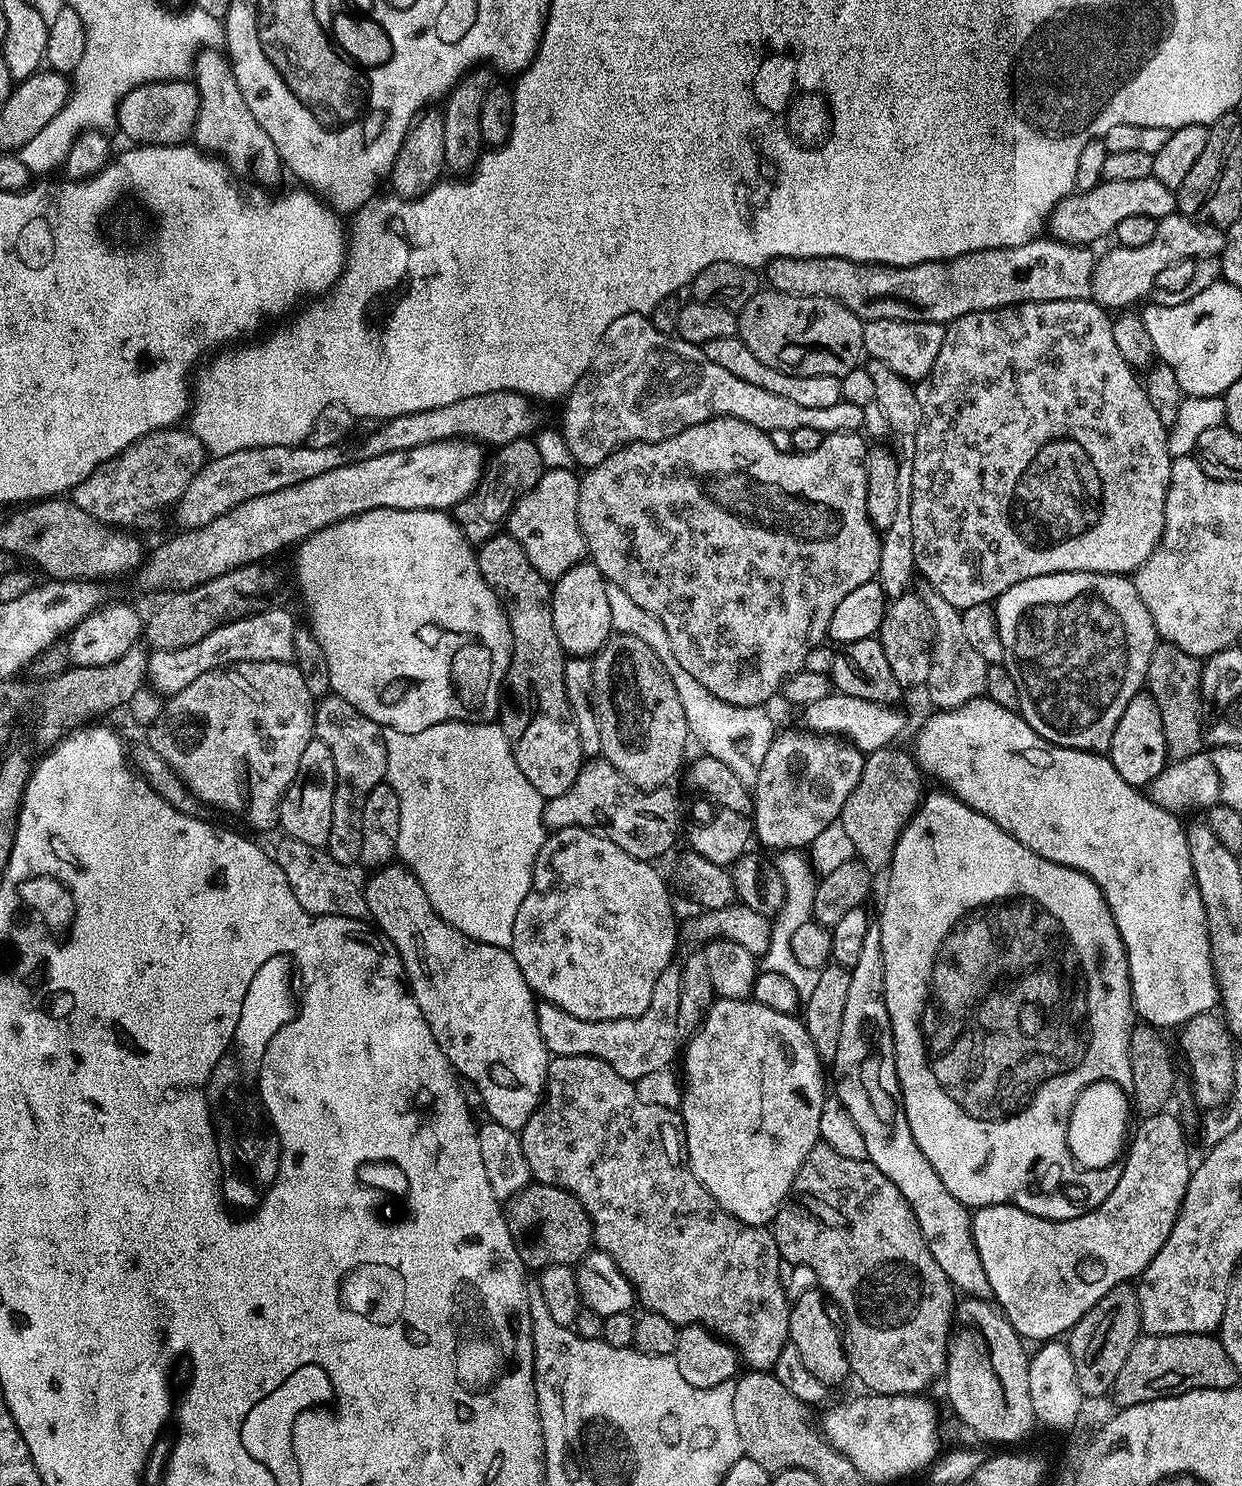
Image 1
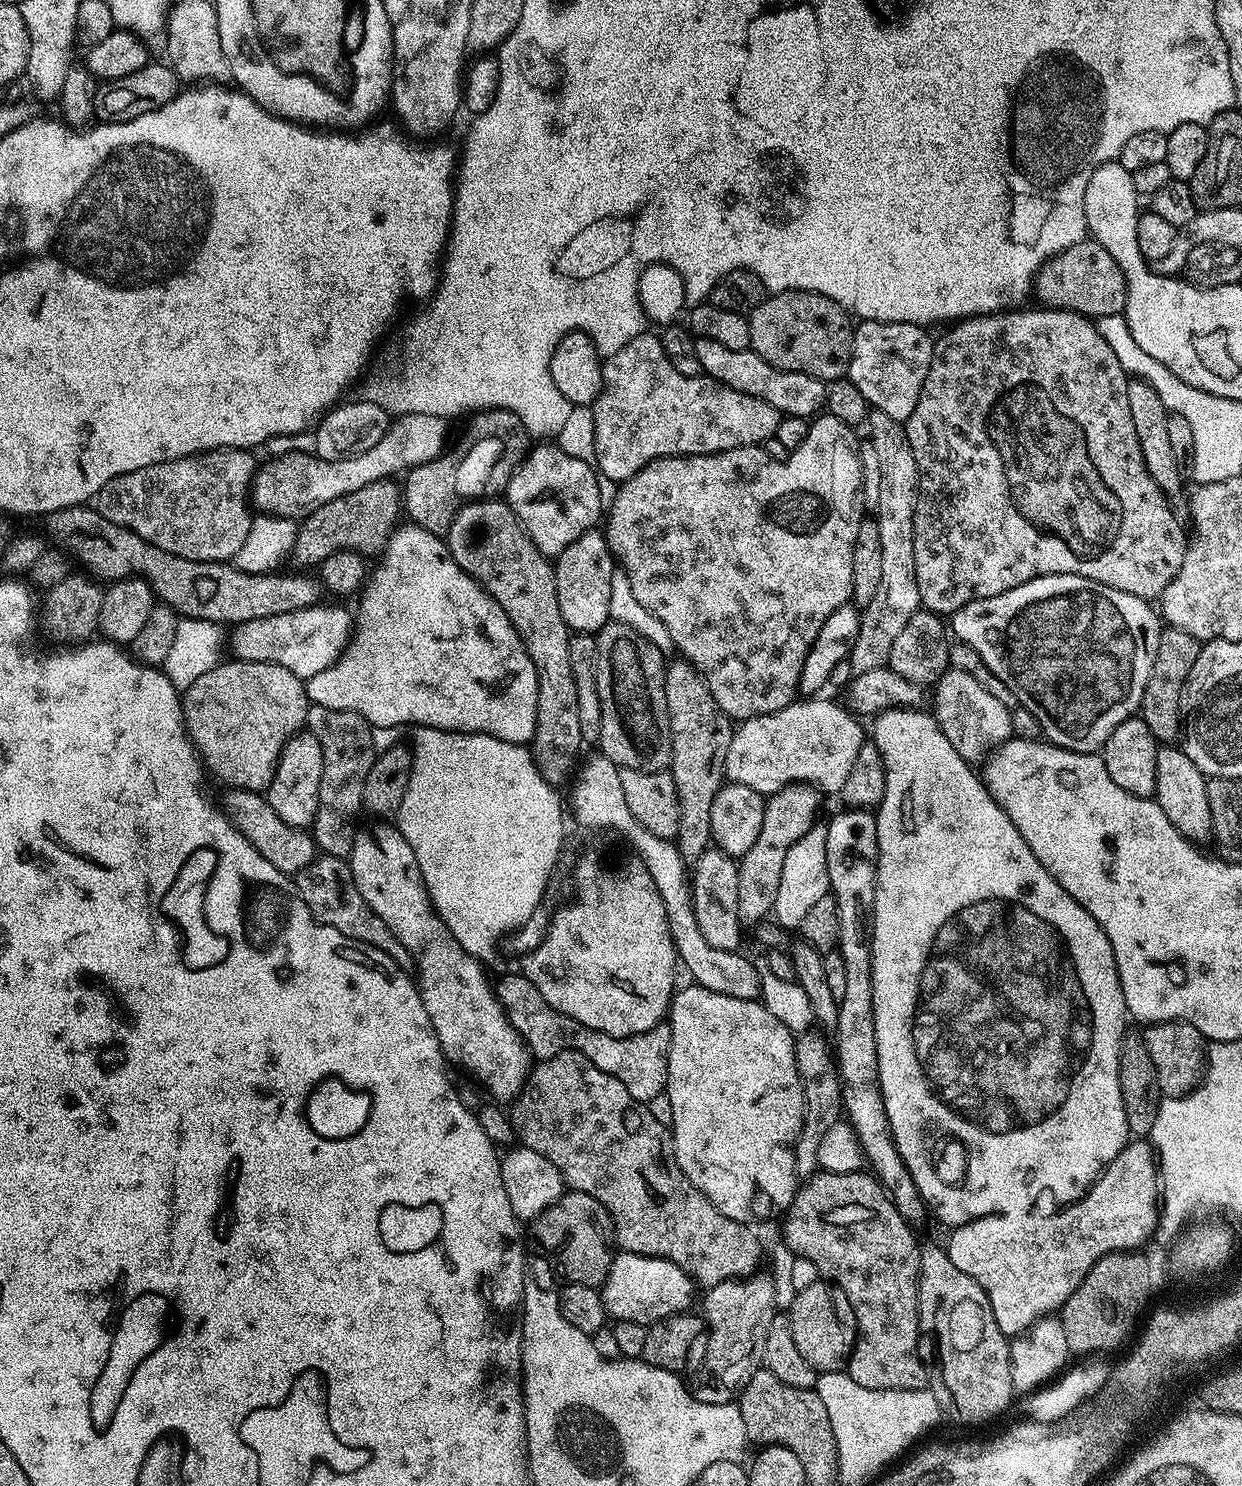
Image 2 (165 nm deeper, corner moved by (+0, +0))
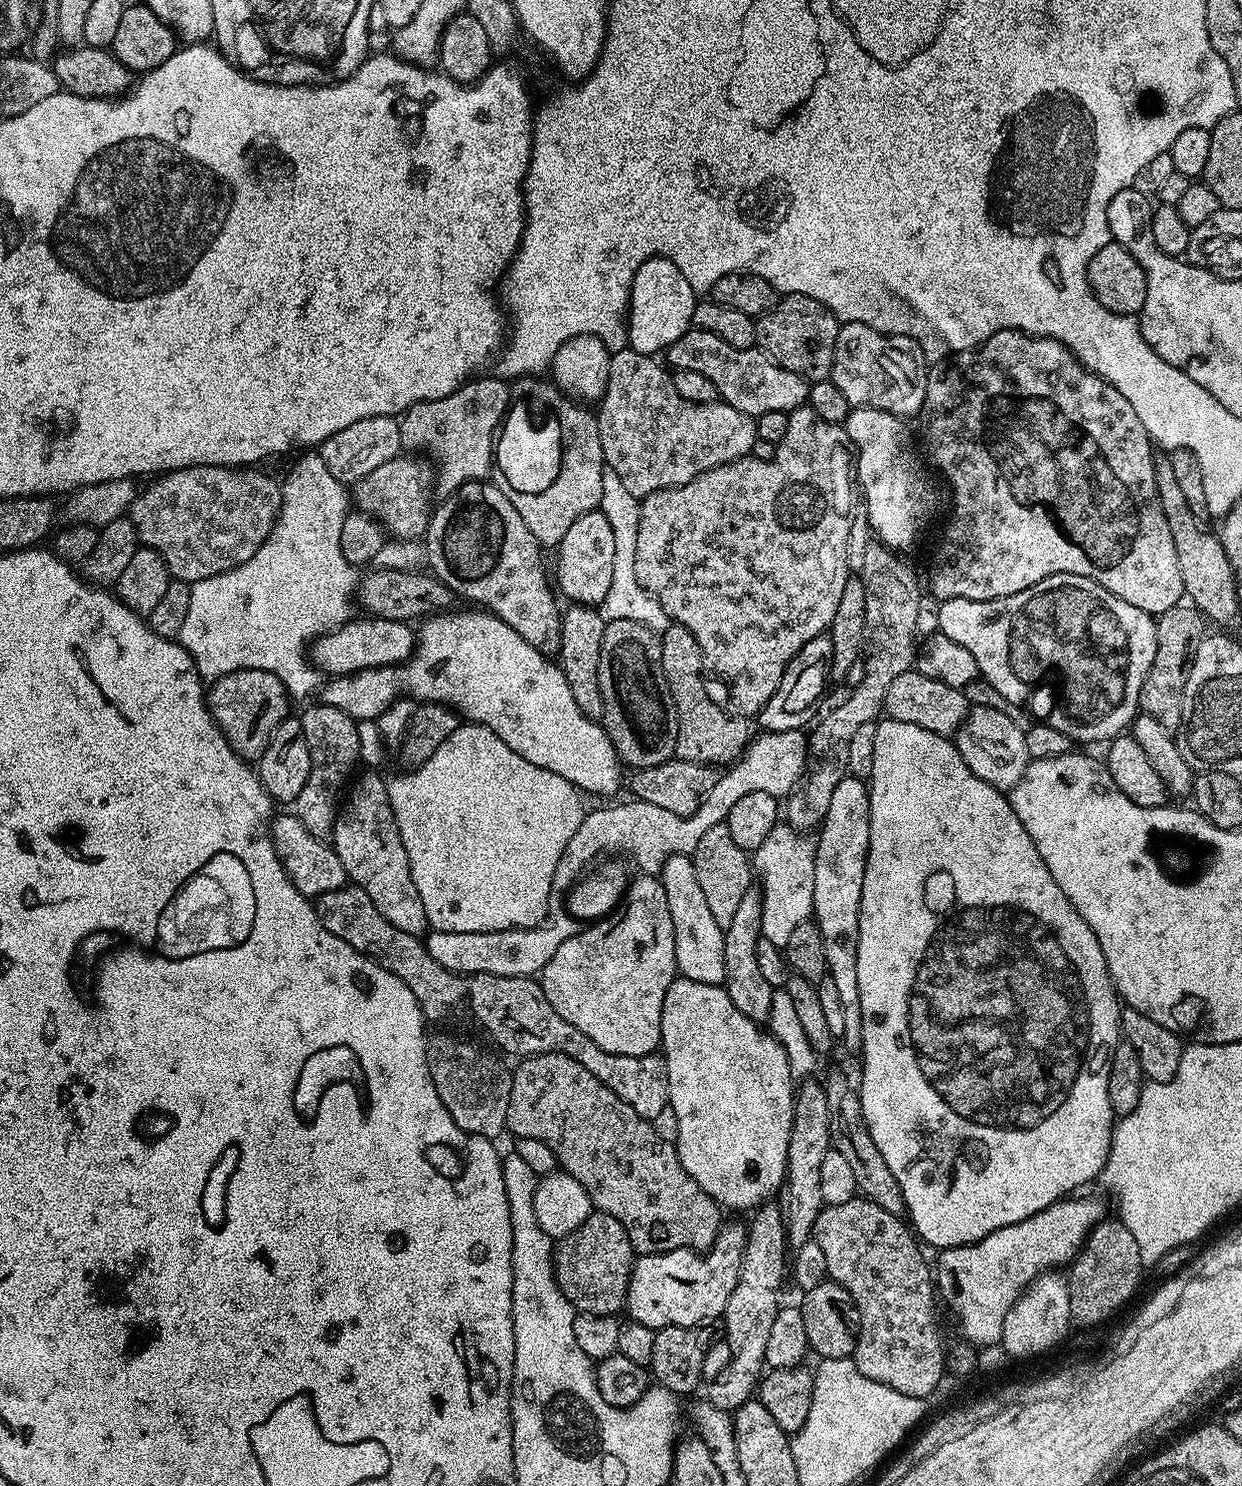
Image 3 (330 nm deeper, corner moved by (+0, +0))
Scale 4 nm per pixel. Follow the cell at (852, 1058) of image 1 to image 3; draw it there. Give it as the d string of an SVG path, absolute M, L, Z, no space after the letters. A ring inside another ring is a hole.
M849 774L842 778L842 782L838 782L834 795L830 797L830 810L826 810L826 818L818 829L818 835L820 838L815 841L812 916L822 934L822 946L826 950L826 974L834 978L834 986L838 986L838 998L842 998L842 1015L846 1018L842 1040L856 1050L862 1042L862 1010L858 1002L860 903L870 842L870 802L865 781Z

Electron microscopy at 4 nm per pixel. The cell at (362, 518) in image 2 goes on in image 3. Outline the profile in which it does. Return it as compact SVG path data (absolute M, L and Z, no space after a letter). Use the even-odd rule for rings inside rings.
M408 454L390 458L390 462L382 462L378 470L370 470L366 478L357 480L350 492L355 507L379 520L398 540L420 540L428 531L428 522L434 511L433 469L423 468L416 460L419 459Z

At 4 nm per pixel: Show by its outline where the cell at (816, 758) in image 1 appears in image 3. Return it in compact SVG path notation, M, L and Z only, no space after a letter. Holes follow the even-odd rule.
M749 890L738 905L738 911L734 914L734 922L724 929L724 971L723 987L728 992L730 1002L746 1014L757 1025L763 1025L770 1014L770 1002L774 989L766 978L762 978L762 970L758 970L758 942L762 939L762 912L763 898L756 890Z

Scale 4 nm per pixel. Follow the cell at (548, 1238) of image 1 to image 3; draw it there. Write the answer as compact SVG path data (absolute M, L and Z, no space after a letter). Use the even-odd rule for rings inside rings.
M593 1210L586 1218L586 1222L582 1222L582 1226L578 1226L578 1230L559 1237L555 1241L552 1254L552 1269L556 1275L557 1286L577 1312L586 1314L616 1316L625 1311L633 1263L632 1243L626 1230L622 1230L622 1222L618 1222L618 1218L599 1210Z

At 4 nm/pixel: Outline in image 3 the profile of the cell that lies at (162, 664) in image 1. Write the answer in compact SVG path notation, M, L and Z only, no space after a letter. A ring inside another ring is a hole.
M353 618L341 628L335 628L324 636L317 636L310 644L310 660L321 673L329 677L351 676L354 672L364 672L368 668L393 668L395 664L403 664L416 651L417 633L411 623L403 620L377 620L375 618Z

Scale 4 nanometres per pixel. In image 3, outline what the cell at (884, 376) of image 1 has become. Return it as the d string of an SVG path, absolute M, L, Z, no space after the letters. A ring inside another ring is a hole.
M872 542L866 550L865 561L858 571L858 577L865 586L866 592L866 624L864 636L864 649L862 659L866 666L866 678L858 682L856 688L851 689L847 694L848 700L841 702L837 708L832 708L824 717L819 717L815 725L816 733L810 736L810 759L806 769L806 775L802 783L787 797L786 817L787 823L801 834L811 833L810 830L819 829L826 818L826 810L830 810L830 797L834 795L834 789L842 778L849 775L850 766L850 742L853 735L862 726L871 724L881 719L884 712L884 699L890 690L894 678L900 674L913 671L916 663L916 653L918 647L918 637L916 638L916 627L920 624L920 584L916 581L916 576L912 573L912 568L908 564L903 564L899 560L897 553L893 549L885 548L879 542Z

